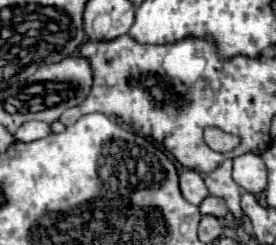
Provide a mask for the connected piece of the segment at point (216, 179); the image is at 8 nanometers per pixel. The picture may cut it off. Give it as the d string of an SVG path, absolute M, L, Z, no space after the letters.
M225 160L217 170L213 170L211 174L205 174L203 178L205 178L205 186L209 190L209 196L223 198L227 204L227 210L235 218L243 218L243 210L239 206L241 192L239 192L239 186L235 184L235 180L231 178L231 160Z

